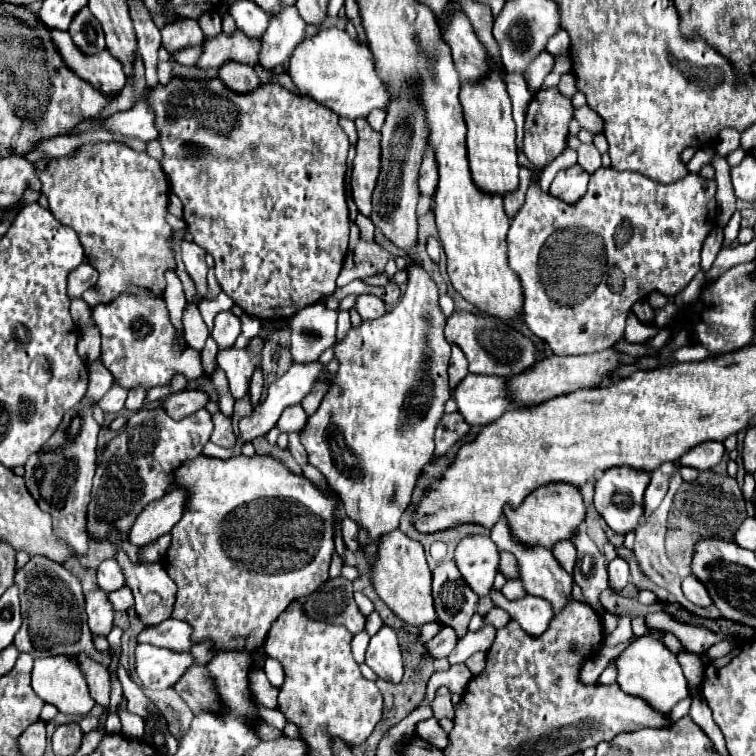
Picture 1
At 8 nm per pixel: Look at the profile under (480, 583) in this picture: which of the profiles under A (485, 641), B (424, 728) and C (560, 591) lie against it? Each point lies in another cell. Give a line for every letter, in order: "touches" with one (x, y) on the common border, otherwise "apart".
A: apart
B: apart
C: touches (494, 543)

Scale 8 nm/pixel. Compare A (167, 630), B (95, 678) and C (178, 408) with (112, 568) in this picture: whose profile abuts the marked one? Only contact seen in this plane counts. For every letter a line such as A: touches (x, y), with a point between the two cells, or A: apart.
A: apart
B: apart
C: apart

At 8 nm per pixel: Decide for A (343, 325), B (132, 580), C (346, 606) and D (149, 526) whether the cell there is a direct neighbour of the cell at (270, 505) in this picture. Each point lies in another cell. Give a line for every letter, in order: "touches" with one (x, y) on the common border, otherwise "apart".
A: apart
B: touches (175, 585)
C: touches (318, 587)
D: touches (183, 505)

